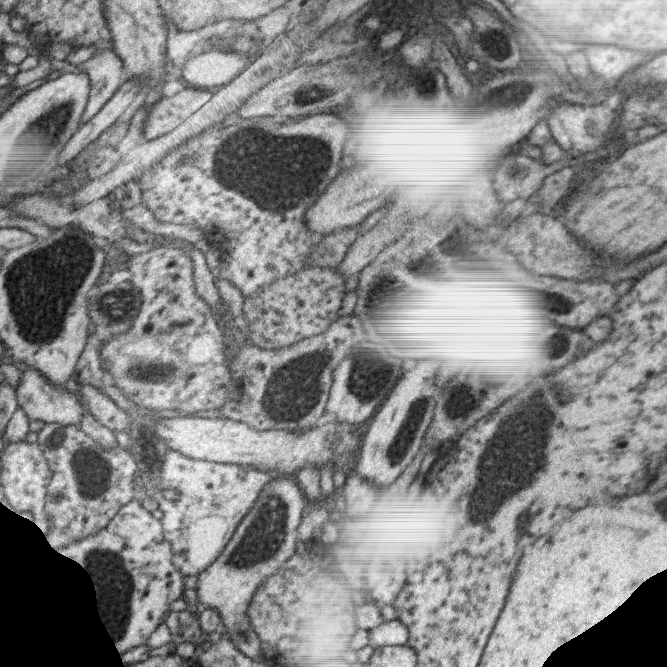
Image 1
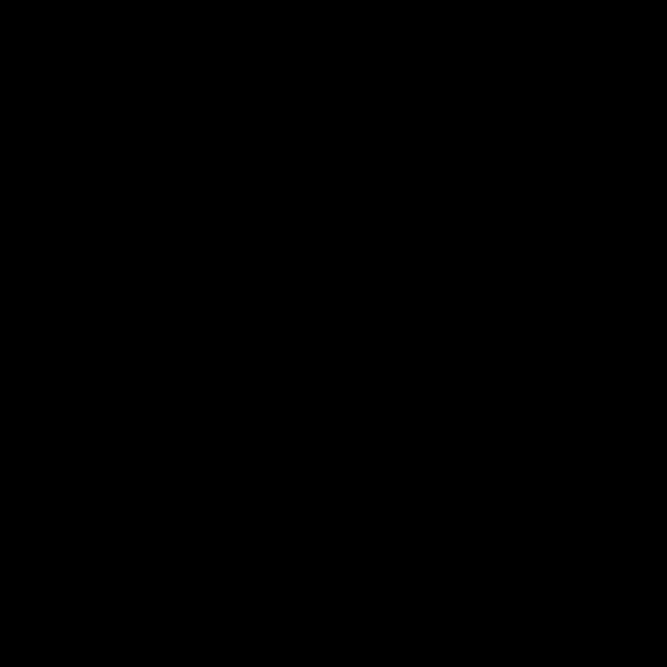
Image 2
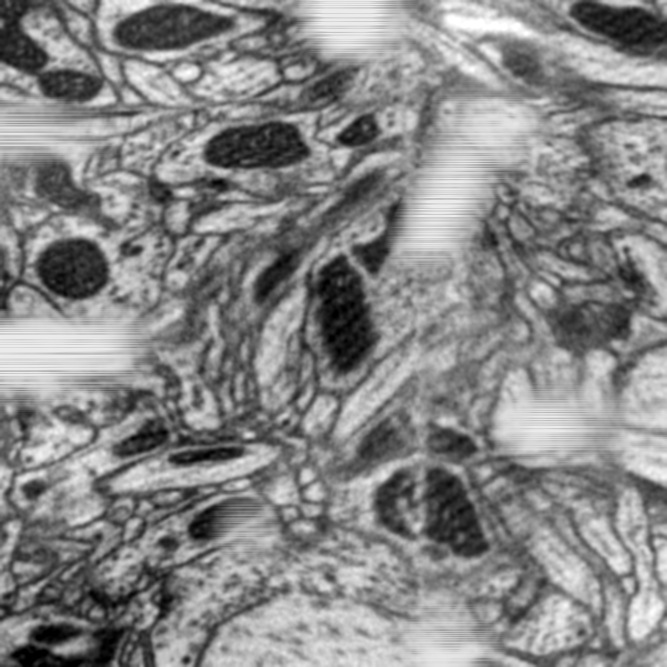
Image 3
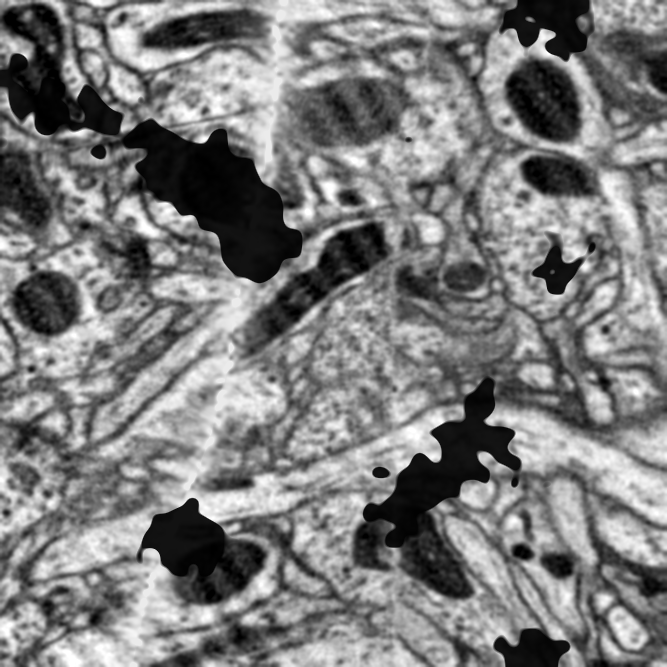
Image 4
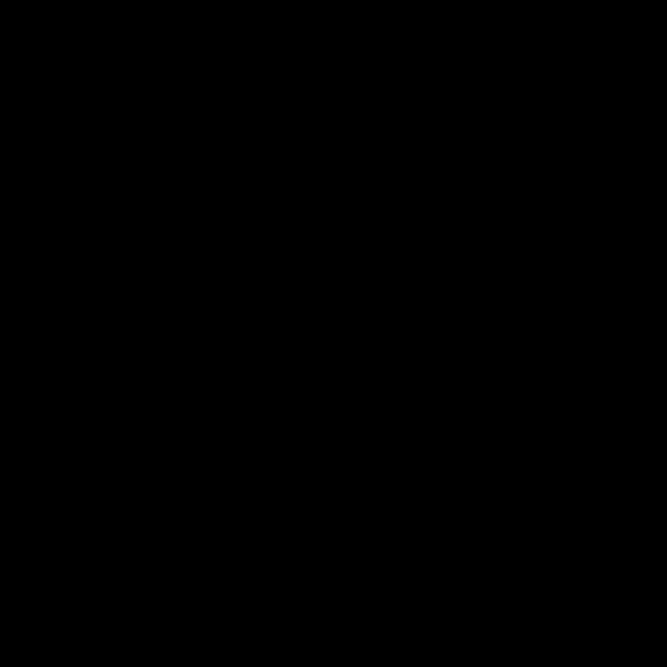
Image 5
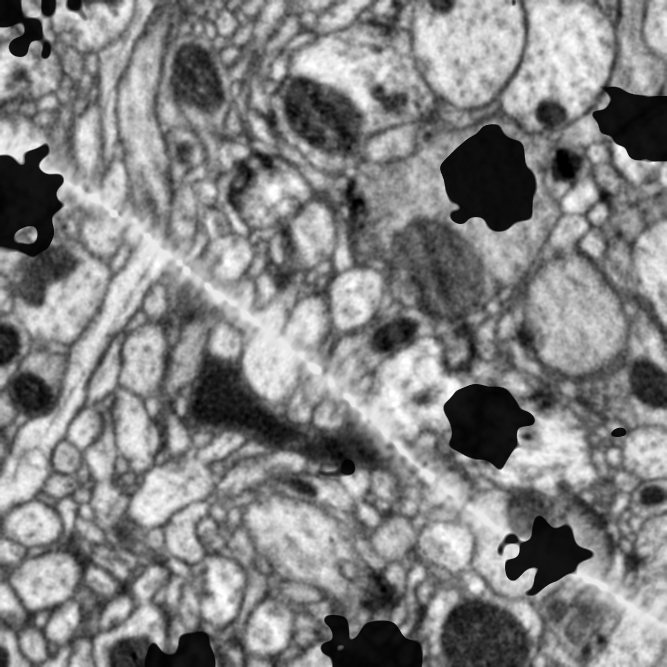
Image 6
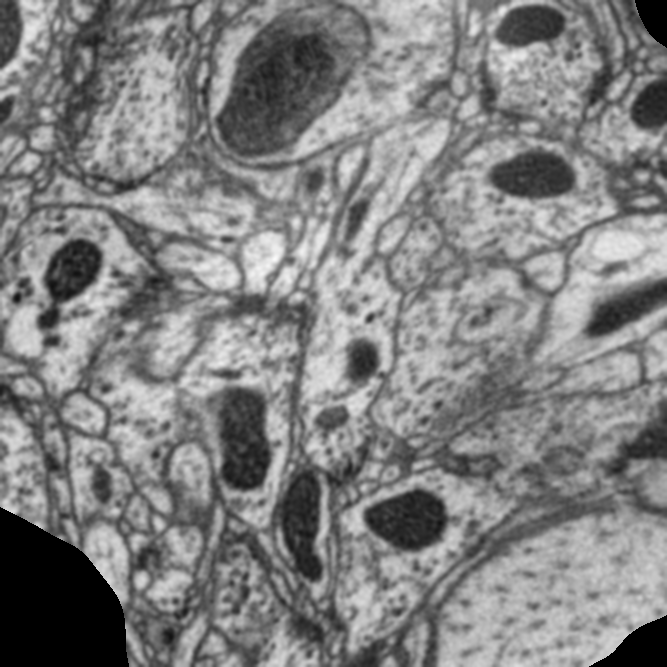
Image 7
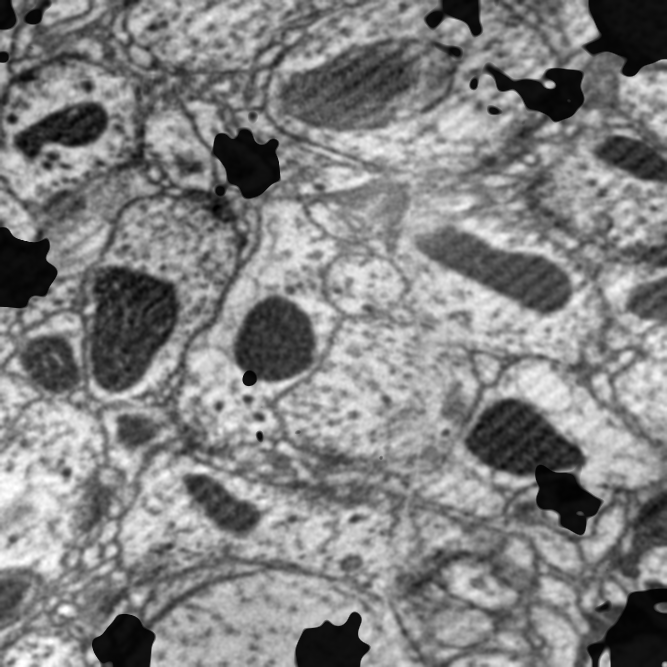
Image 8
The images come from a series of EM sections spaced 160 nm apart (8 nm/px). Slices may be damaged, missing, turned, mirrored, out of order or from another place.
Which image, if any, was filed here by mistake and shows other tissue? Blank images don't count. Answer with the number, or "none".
6

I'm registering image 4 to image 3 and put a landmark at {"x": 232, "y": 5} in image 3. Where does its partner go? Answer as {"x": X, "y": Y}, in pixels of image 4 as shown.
{"x": 226, "y": 9}

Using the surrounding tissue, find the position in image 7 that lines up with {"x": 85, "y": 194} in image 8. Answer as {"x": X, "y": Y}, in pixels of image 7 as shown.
{"x": 112, "y": 336}

